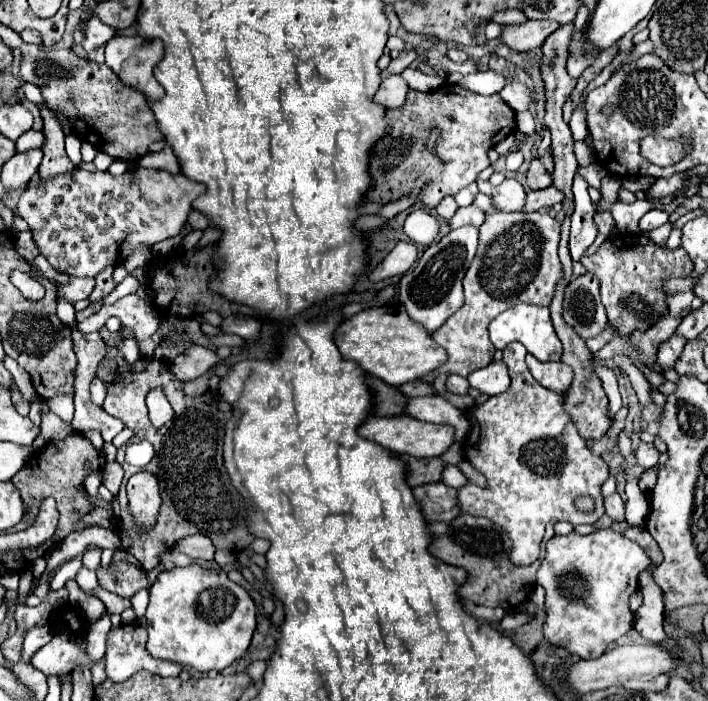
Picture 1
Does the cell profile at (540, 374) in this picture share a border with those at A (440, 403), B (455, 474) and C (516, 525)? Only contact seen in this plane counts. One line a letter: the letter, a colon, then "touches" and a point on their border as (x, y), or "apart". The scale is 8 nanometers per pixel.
A: apart
B: apart
C: touches (537, 381)

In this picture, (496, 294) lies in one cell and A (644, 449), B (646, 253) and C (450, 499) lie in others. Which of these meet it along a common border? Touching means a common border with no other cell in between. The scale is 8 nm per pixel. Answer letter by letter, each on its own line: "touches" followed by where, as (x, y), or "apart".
A: apart
B: apart
C: apart

